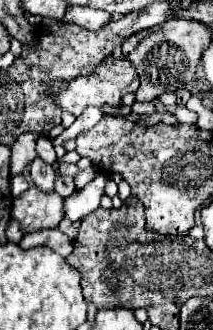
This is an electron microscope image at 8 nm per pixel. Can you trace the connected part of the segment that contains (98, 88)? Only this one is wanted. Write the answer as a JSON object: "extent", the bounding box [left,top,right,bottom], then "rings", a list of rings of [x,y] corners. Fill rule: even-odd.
{"extent":[54,59,138,115],"rings":[[[106,59],[100,63],[92,75],[82,75],[74,79],[74,83],[66,83],[66,87],[54,87],[54,99],[58,99],[58,105],[62,111],[68,111],[72,115],[80,115],[86,107],[102,107],[102,105],[112,105],[112,107],[122,107],[122,97],[126,93],[134,93],[138,89],[138,73],[134,71],[134,65],[130,65],[128,59]]]}

